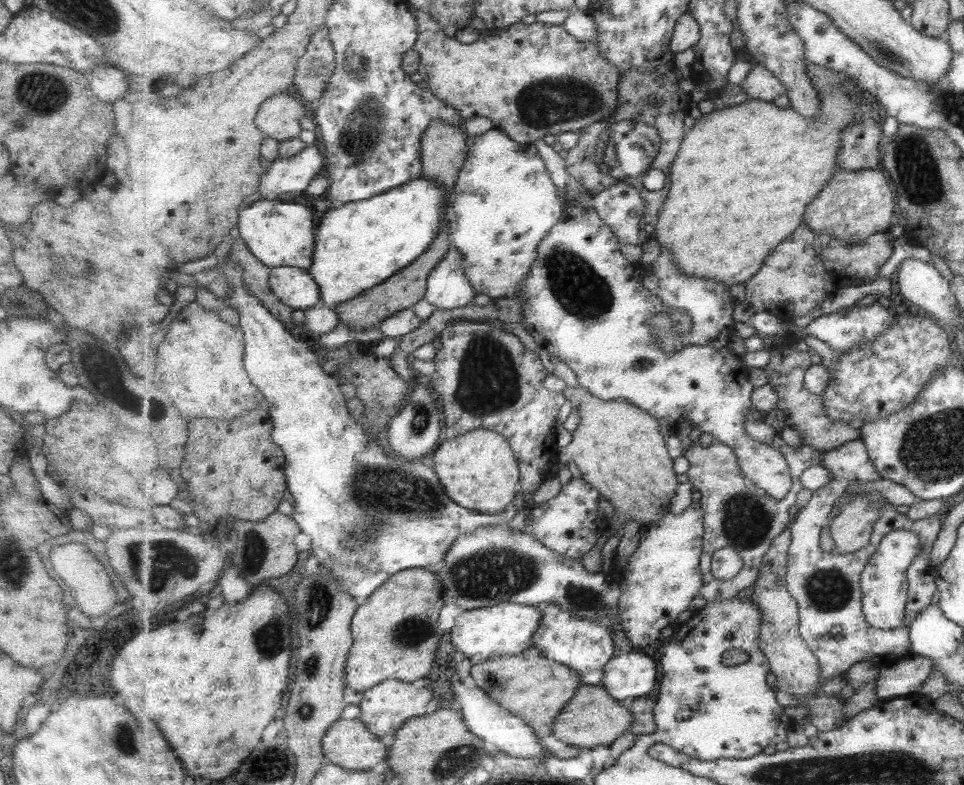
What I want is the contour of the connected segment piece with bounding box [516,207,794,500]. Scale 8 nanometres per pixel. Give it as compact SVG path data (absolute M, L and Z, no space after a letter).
M578 207L567 208L563 218L559 219L559 222L554 224L549 234L545 236L543 244L539 244L539 248L537 248L537 260L533 262L531 274L521 282L516 292L518 298L524 298L525 306L523 306L523 311L525 312L523 312L523 317L525 317L525 320L523 320L523 326L525 326L527 332L534 337L534 340L541 347L546 348L550 354L555 355L567 364L567 366L570 366L577 373L580 386L593 393L593 396L597 396L601 398L601 400L606 401L625 398L631 404L637 405L639 408L644 409L657 418L669 418L674 422L678 422L683 418L691 419L692 426L698 426L701 433L711 433L716 440L719 439L721 442L733 447L733 450L737 453L743 472L751 480L754 480L759 488L766 490L769 495L779 500L785 498L794 483L788 460L778 448L764 442L756 442L746 431L744 425L750 410L755 407L752 401L755 386L747 379L749 367L743 364L739 357L736 367L733 368L733 366L729 366L727 358L725 358L721 352L718 352L716 348L708 346L700 347L699 345L689 345L688 347L683 347L681 350L675 351L673 354L666 353L666 350L661 345L658 345L658 342L654 339L654 326L651 326L651 321L653 321L653 317L665 312L667 309L665 309L665 305L661 303L657 295L645 288L643 284L644 278L641 278L641 276L637 274L638 264L629 261L629 258L625 257L621 252L621 248L622 245L618 240L618 236L609 224L599 216L596 209L583 211Z

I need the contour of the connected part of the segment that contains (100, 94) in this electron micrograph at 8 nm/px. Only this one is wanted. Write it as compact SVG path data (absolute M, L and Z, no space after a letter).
M111 64L96 66L86 76L91 92L102 103L112 104L128 90L128 76Z

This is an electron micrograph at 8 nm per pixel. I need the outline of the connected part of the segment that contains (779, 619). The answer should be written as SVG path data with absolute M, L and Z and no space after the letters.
M789 528L779 535L772 544L770 551L765 555L764 563L760 572L759 580L755 584L755 591L751 596L752 599L762 608L764 612L764 619L762 620L762 629L760 632L760 645L764 649L765 654L771 663L772 673L776 676L776 686L781 692L792 694L793 700L798 704L806 704L808 706L809 714L807 717L811 718L810 724L817 728L818 732L827 732L829 730L837 729L837 725L841 723L841 719L846 716L846 701L841 697L825 696L821 693L821 666L819 666L819 659L816 652L808 645L804 636L800 631L800 604L796 597L792 595L787 588L786 578L788 573L788 562L790 548L792 547L792 533Z

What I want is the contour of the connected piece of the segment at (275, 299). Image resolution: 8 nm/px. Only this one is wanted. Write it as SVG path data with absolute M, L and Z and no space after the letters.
M243 243L232 246L229 256L233 261L237 261L243 267L245 273L245 285L256 296L262 304L283 324L293 324L294 309L286 306L284 302L272 291L270 285L271 269L267 267L259 258L256 258Z

